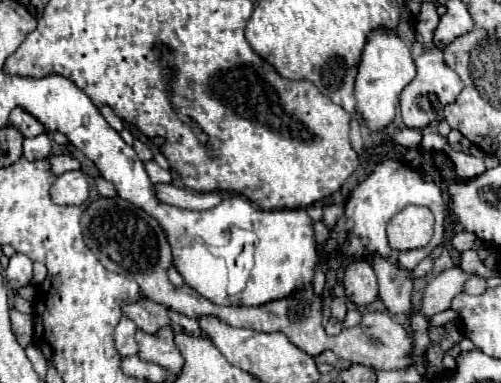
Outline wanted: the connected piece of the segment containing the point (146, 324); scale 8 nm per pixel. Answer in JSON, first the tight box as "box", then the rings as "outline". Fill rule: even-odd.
{"box":[123,297,171,335],"outline":[[[143,297],[141,301],[137,303],[129,303],[129,305],[123,305],[123,313],[127,317],[131,317],[135,321],[135,325],[149,333],[149,335],[155,335],[161,327],[167,327],[171,321],[169,321],[169,311],[167,307],[159,305],[159,303],[153,303],[149,301],[147,297]]]}

